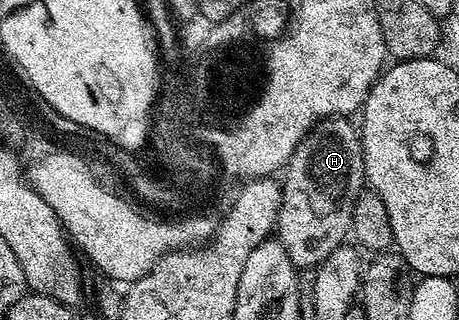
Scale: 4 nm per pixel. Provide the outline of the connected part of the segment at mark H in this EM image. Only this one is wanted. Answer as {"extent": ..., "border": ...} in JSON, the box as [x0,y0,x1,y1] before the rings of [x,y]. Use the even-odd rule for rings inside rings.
{"extent":[275,117,365,268],"border":[[[348,117],[322,118],[306,134],[295,152],[283,167],[281,182],[281,207],[277,213],[275,237],[283,244],[291,264],[298,268],[316,268],[350,237],[351,208],[359,197],[365,181],[365,161],[361,151],[361,136],[356,125]]]}

